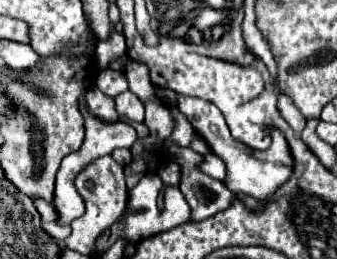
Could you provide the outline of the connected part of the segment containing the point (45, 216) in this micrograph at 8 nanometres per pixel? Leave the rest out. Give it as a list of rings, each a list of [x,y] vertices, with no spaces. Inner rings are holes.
[[[36,198],[36,200],[34,200],[34,206],[36,206],[36,210],[40,212],[42,222],[56,222],[58,214],[56,214],[56,210],[54,210],[54,206],[52,206],[52,204],[42,202],[42,198]]]

